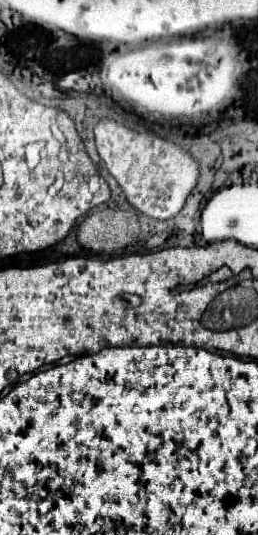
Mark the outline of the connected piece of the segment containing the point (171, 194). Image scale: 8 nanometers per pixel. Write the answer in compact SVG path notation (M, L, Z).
M100 120L94 128L94 136L104 166L138 212L154 220L168 220L184 208L186 196L198 182L198 164L186 150L158 136L130 130L114 120Z

